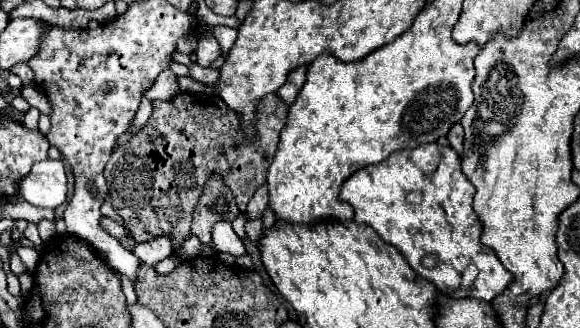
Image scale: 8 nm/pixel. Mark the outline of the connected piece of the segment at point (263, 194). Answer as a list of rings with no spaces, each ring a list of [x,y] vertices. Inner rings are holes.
[[[263,184],[263,188],[259,188],[257,194],[249,200],[249,206],[247,206],[247,218],[263,216],[267,204],[269,204],[269,188],[267,188],[267,184]]]

